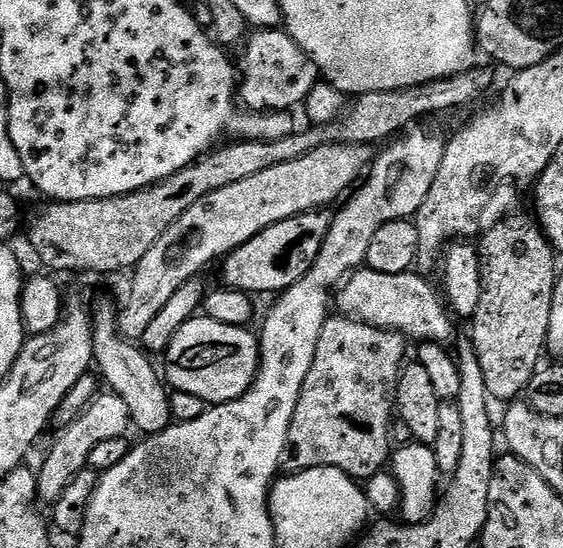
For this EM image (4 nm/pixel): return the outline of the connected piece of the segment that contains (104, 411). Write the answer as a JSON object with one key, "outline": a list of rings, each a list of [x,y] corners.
{"outline":[[[112,394],[98,395],[97,399],[90,404],[88,410],[83,413],[71,426],[65,428],[61,437],[53,444],[53,449],[45,456],[41,468],[37,472],[37,495],[42,501],[56,502],[61,499],[62,494],[69,488],[69,484],[83,469],[90,467],[89,459],[93,451],[100,446],[104,440],[117,440],[125,431],[130,431],[131,421],[127,406],[123,398]]]}

